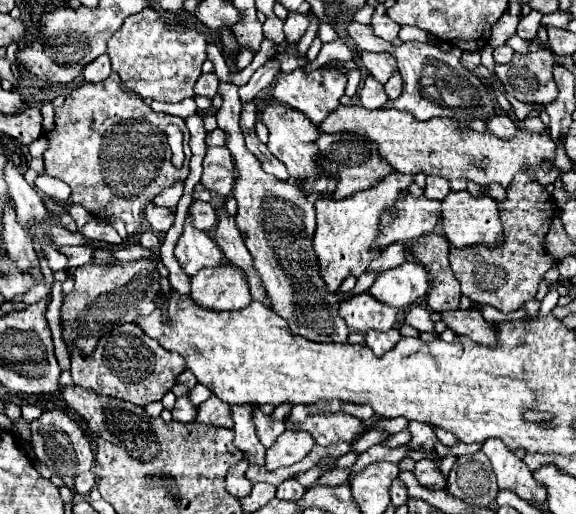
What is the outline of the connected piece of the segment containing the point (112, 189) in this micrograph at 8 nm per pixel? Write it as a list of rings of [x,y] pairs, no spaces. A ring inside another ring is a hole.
[[[112,73],[104,81],[86,81],[76,87],[70,99],[56,109],[54,129],[44,131],[44,137],[48,141],[44,153],[46,175],[70,185],[72,193],[68,203],[82,205],[98,219],[122,219],[128,235],[138,231],[144,219],[144,205],[176,181],[186,181],[190,173],[190,147],[186,143],[190,135],[184,119],[152,111],[140,95],[122,87],[118,73]],[[170,123],[180,125],[184,131],[186,161],[180,169],[170,163],[170,151],[166,153],[168,141],[164,129]]]

